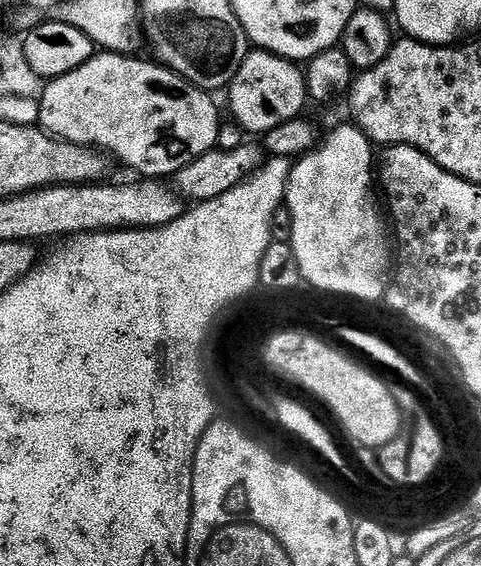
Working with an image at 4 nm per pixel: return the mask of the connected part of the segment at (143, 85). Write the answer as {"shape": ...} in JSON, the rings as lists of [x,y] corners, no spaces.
{"shape":[[[95,54],[83,66],[62,76],[54,76],[46,83],[38,99],[38,125],[60,141],[92,150],[102,148],[115,159],[122,160],[127,167],[142,172],[142,177],[172,178],[176,172],[183,170],[183,166],[217,148],[219,119],[217,120],[217,108],[213,105],[214,97],[204,88],[197,88],[178,76],[168,66],[148,64],[145,60],[137,59],[141,58]]]}

